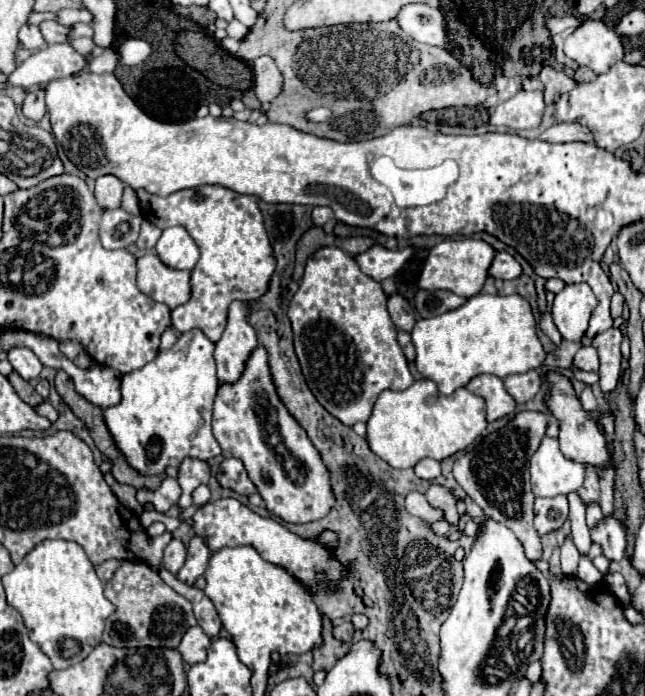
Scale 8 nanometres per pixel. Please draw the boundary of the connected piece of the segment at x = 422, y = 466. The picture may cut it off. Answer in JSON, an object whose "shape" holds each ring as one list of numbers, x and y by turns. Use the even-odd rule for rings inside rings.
{"shape":[[424,458,414,466,416,476,424,478,424,480,434,480,440,476,440,462,432,460,432,458]]}

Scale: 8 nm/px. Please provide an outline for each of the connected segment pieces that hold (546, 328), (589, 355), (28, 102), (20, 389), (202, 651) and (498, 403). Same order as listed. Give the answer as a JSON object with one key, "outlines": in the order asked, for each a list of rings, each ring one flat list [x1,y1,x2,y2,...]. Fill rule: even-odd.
{"outlines":[[[544,312,544,314,540,314,540,328,542,328,542,332,558,346,560,344,560,340,562,340,562,336,560,336,560,332,556,330,556,326,554,326,554,322,552,322,552,316,550,316,550,312]],[[582,346,572,362,574,368,578,370,588,370,588,372,596,372,598,370,598,354,592,346]],[[36,90,36,92,30,92,26,98,24,98,24,104,22,104,22,114,34,122,40,122,42,116,46,114,46,106,44,106,44,90]],[[10,372,10,374,8,374,8,382,14,386,16,394,18,394,26,404,36,406,36,404,40,404,40,402,42,402,42,398,34,392,34,388,32,388,26,380,22,380,16,372]],[[196,626,196,628,190,628,184,634,184,638,182,638,180,646,178,646,178,652,182,654,184,662,198,664,198,662,206,660,208,644,210,644,210,638,204,634,204,630,200,626]],[[480,374,472,378,466,388,478,396,482,396,488,404,488,420,494,422,504,416,512,416,516,412,516,400,504,388,504,382,494,374]]]}

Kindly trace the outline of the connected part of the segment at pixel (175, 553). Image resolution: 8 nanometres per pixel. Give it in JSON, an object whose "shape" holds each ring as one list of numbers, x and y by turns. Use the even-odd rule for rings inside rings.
{"shape":[[174,538,174,540,166,546,166,550,164,550,164,566,166,566,172,574,176,574,176,572,182,568,184,560,186,560,186,546,184,546,180,540]]}

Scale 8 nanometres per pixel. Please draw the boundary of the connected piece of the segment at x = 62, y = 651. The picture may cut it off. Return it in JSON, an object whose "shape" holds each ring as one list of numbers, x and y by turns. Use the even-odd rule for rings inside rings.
{"shape":[[44,540,2,578,8,604,20,612,30,640,50,658,54,668,70,668,82,662,100,642,106,618,114,604,104,598,102,582,92,562,76,542]]}

